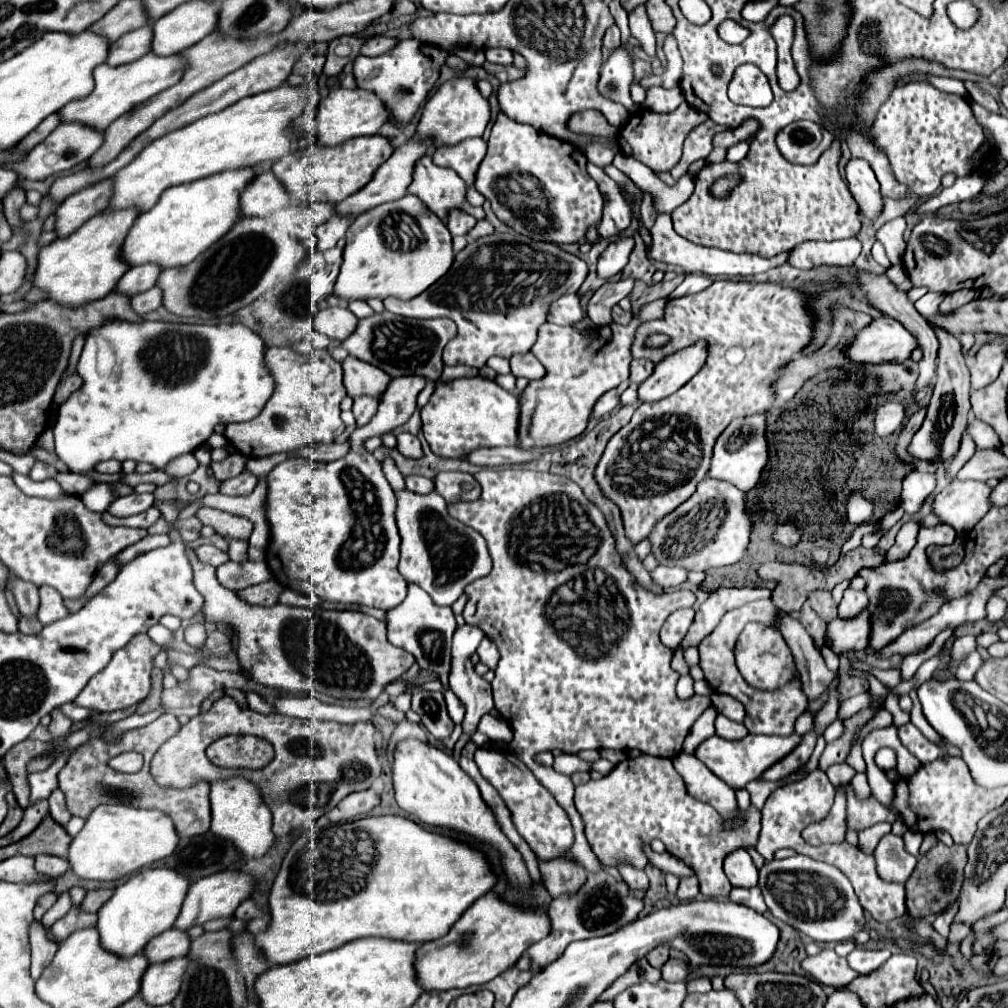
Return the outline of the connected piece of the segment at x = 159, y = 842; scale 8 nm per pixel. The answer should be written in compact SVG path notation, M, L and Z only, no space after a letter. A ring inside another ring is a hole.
M97 806L83 830L73 838L69 864L85 880L117 880L173 854L179 834L173 820L161 810L137 810L131 806Z

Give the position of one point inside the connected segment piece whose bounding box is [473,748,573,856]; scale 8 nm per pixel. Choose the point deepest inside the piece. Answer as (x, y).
(545, 826)

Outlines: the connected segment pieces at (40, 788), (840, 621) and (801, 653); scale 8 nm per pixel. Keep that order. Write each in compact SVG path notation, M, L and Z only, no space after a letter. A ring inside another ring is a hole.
M72 751L65 752L61 760L55 760L45 772L33 772L29 774L29 784L31 784L31 804L43 798L49 798L53 788L57 788L57 774L65 766Z
M863 608L855 618L835 618L829 622L829 636L833 652L861 650L869 646L871 638L871 620L869 610Z
M779 612L777 618L777 628L781 628L779 632L785 636L799 674L801 674L801 690L805 690L805 696L809 702L821 698L821 694L825 694L831 686L831 682L839 676L839 672L833 672L825 666L823 656L819 654L819 650L813 644L813 638L807 634L807 630L795 620L791 618L787 612Z

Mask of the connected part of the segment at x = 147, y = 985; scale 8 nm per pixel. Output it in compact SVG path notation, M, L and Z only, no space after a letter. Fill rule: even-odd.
M187 956L167 960L165 964L149 966L143 974L143 980L141 980L143 1000L153 1006L169 1004L181 988L181 980L185 976L187 966L189 966Z

